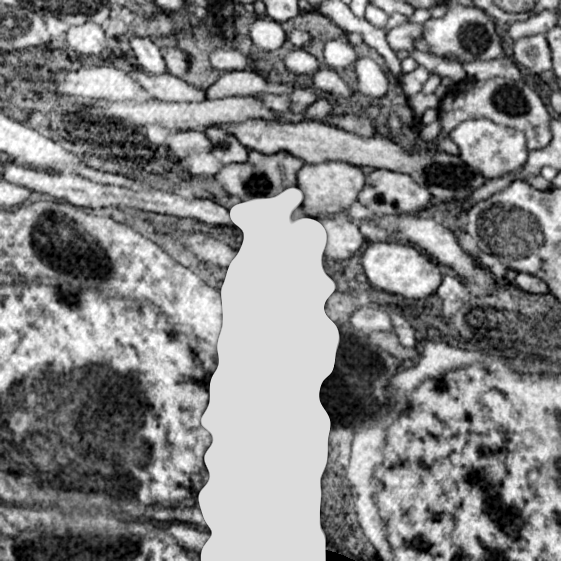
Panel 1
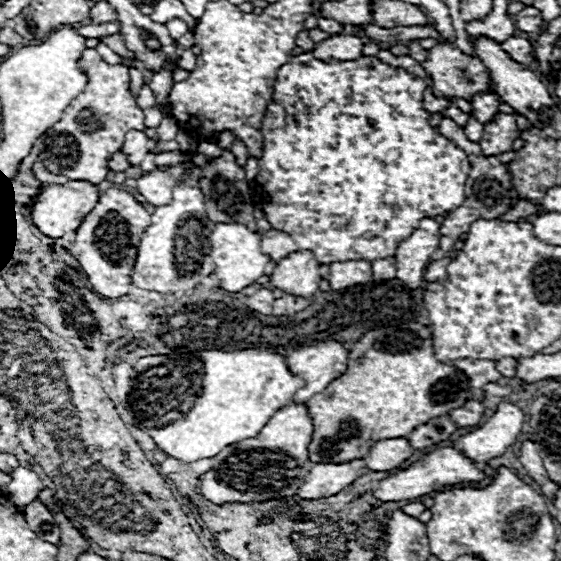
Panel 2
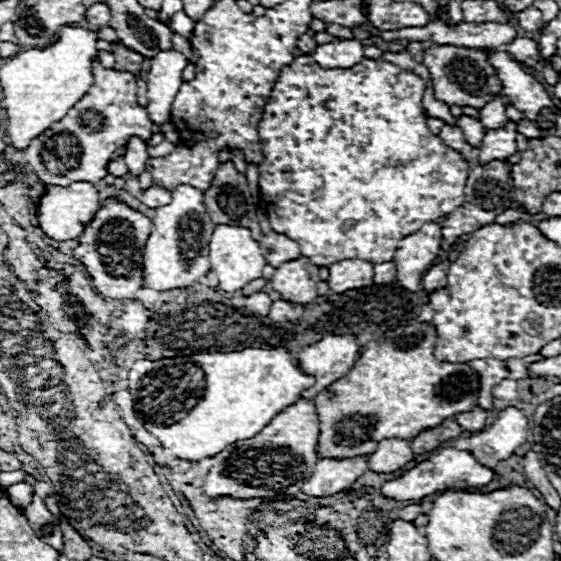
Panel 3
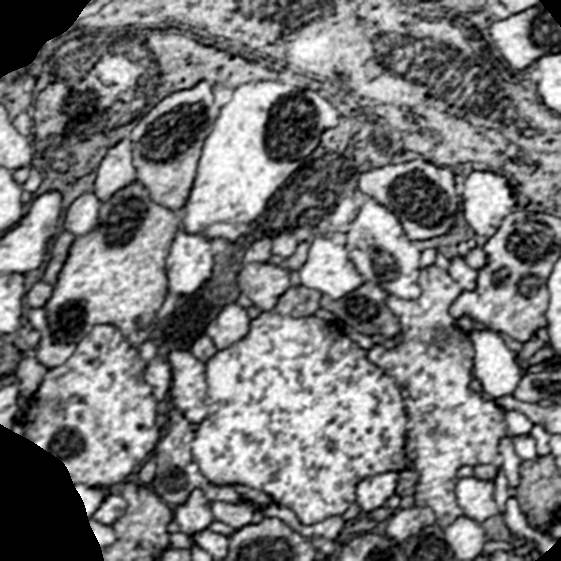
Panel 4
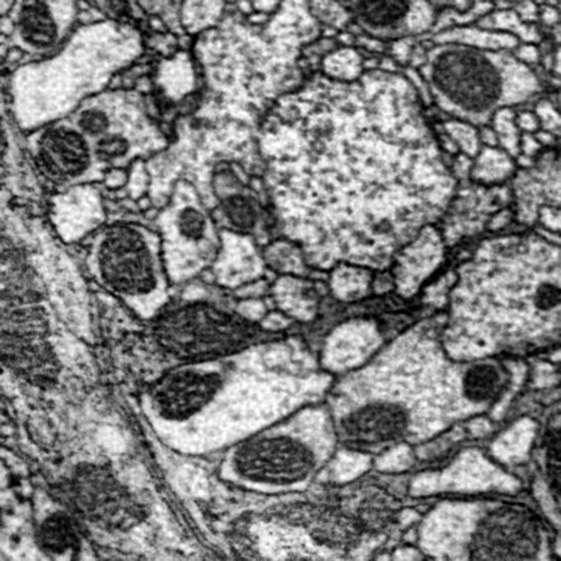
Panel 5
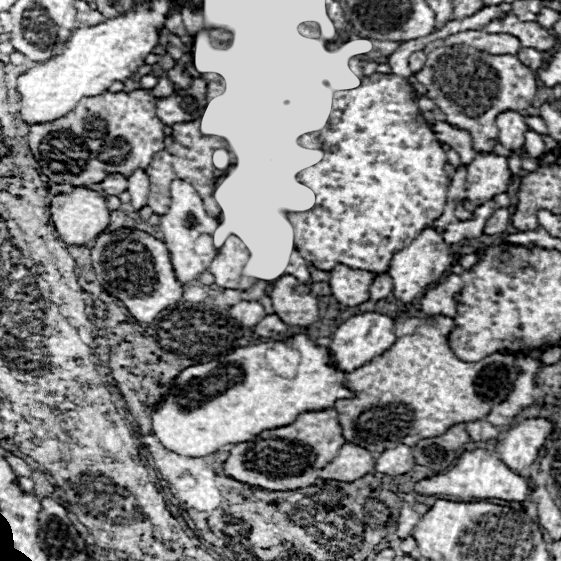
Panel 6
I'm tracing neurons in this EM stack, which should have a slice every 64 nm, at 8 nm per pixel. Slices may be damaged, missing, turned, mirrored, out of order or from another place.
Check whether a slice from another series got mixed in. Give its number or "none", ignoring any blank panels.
1

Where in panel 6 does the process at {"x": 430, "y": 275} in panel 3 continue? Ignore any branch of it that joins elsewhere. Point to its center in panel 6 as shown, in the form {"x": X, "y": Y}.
{"x": 439, "y": 301}

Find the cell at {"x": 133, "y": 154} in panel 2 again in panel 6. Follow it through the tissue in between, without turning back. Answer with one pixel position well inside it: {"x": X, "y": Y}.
{"x": 138, "y": 186}

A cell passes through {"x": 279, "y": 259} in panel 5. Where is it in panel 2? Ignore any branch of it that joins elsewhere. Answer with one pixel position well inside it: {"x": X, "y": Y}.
{"x": 275, "y": 243}

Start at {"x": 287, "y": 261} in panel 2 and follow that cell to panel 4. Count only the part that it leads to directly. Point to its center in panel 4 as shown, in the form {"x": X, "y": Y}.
{"x": 264, "y": 285}

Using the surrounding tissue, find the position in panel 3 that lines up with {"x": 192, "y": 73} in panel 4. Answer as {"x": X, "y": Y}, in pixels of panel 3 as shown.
{"x": 217, "y": 497}

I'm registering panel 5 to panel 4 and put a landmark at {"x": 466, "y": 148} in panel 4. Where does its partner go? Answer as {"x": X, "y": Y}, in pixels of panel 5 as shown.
{"x": 53, "y": 265}

